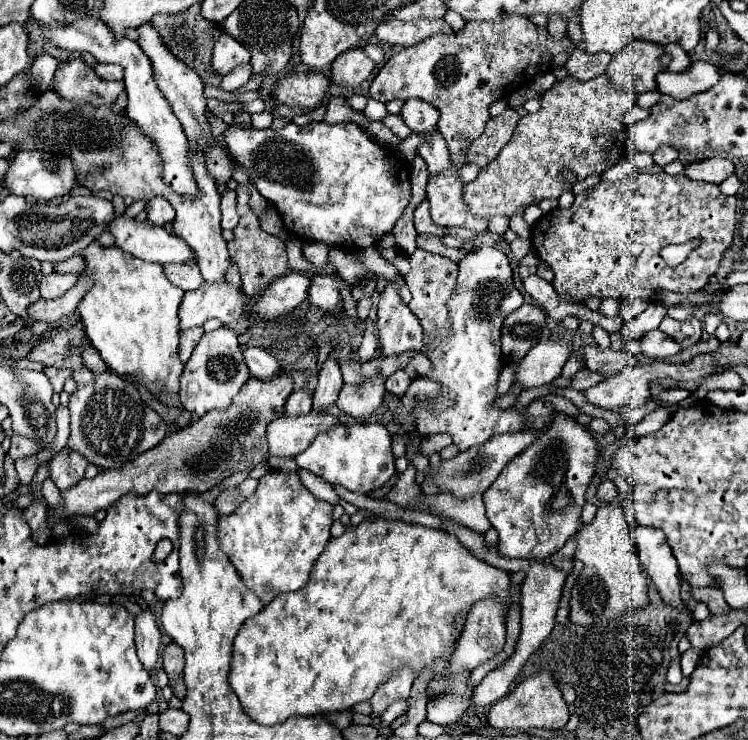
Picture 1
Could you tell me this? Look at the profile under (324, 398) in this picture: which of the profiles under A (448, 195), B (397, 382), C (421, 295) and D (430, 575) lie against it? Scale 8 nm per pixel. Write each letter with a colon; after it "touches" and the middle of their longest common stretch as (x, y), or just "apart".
A: apart
B: apart
C: apart
D: apart

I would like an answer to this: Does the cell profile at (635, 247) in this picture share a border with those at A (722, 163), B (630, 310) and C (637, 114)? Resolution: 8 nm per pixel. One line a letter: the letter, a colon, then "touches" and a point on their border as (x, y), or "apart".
A: touches (699, 180)
B: touches (636, 298)
C: apart

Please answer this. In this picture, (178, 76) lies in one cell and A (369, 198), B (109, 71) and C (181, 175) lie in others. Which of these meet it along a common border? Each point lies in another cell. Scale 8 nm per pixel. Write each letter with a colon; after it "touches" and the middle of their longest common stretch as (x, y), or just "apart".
A: touches (230, 156)
B: apart
C: touches (163, 94)

